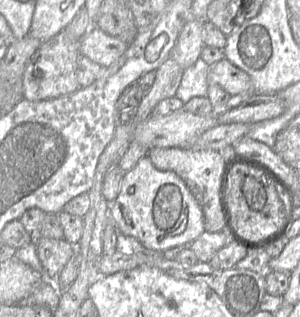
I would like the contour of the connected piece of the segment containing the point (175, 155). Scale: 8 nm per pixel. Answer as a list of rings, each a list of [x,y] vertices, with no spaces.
[[[151,148],[147,156],[156,169],[173,171],[183,180],[201,207],[204,230],[206,232],[224,231],[227,234],[227,221],[222,205],[221,183],[231,159],[228,155],[225,156],[223,152],[215,150]]]

